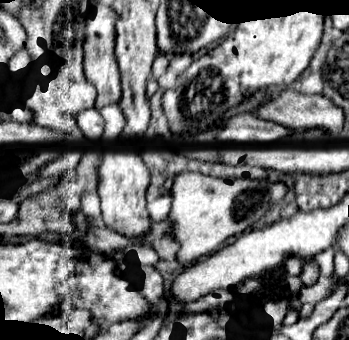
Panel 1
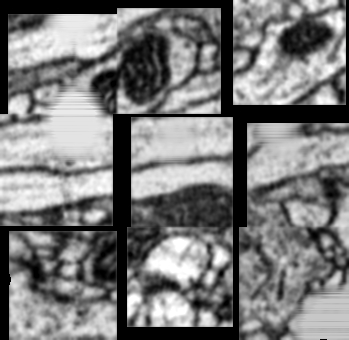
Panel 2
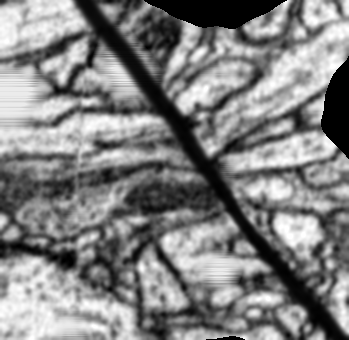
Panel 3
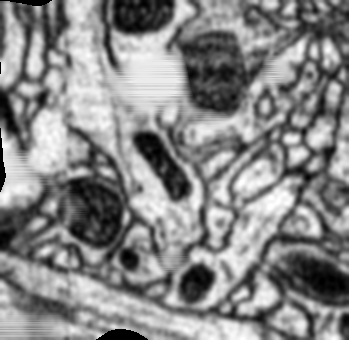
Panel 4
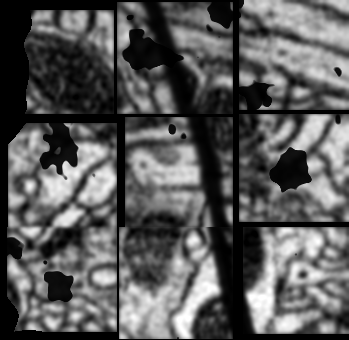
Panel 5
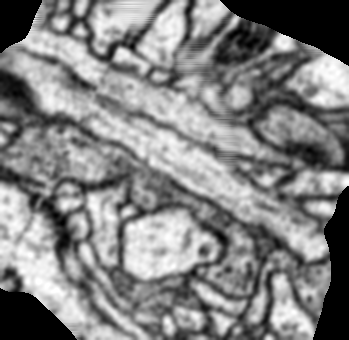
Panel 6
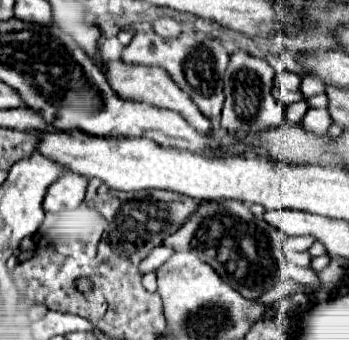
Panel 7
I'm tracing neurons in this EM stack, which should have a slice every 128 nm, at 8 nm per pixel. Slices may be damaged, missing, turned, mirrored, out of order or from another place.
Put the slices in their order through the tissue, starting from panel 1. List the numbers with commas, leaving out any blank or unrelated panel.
1, 6, 3, 2, 7, 5, 4

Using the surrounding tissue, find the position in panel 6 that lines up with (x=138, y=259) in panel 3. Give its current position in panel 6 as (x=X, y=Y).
(x=90, y=233)

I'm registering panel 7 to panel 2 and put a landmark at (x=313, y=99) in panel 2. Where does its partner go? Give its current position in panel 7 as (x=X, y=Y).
(x=31, y=108)

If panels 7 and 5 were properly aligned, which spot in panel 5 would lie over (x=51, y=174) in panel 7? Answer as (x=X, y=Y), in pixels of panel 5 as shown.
(x=74, y=179)

